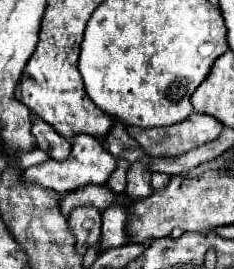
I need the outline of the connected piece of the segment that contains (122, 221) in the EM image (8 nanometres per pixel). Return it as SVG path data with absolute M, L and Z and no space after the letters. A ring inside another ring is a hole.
M113 205L103 211L103 227L101 227L101 251L111 249L111 247L123 247L127 245L127 213L123 207Z

